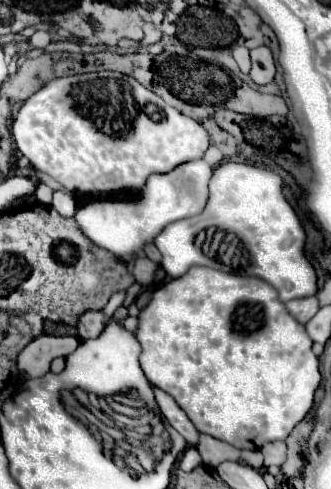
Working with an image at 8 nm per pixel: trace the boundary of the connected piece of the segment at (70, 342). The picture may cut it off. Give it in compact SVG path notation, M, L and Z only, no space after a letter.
M42 334L34 338L18 356L18 370L28 378L42 378L50 370L50 362L58 356L66 358L78 348L78 338L74 336L48 336Z

